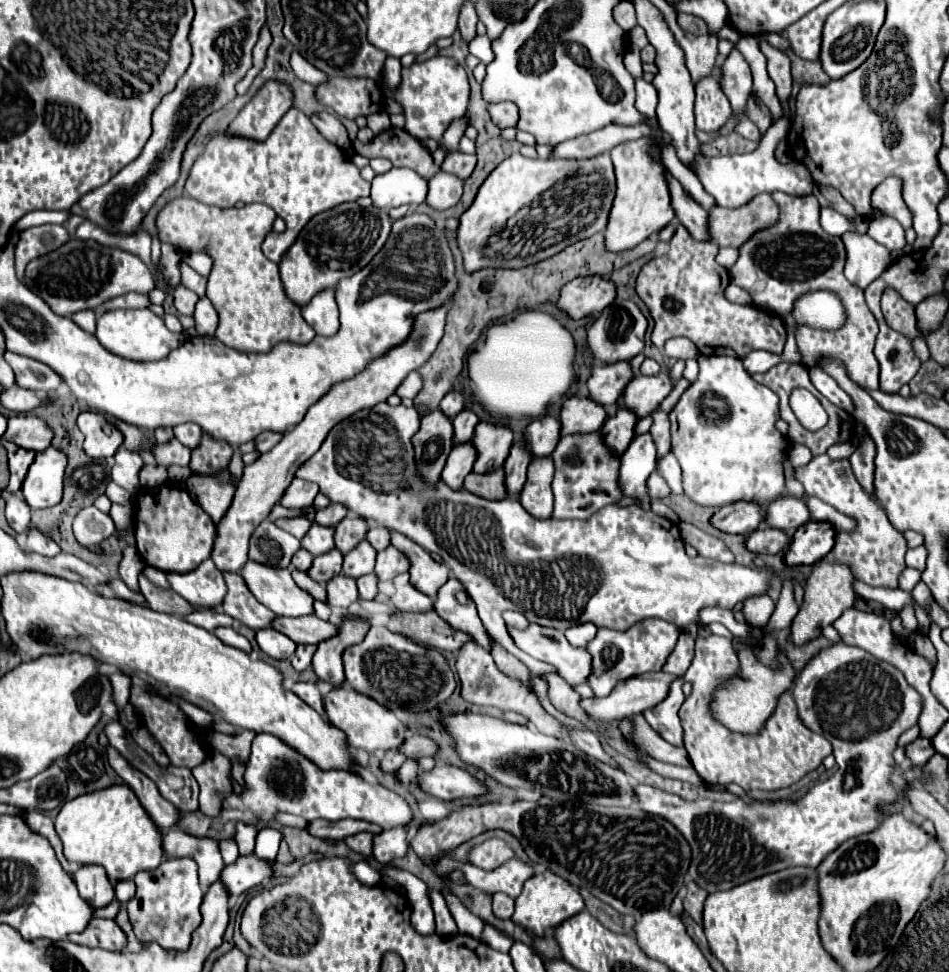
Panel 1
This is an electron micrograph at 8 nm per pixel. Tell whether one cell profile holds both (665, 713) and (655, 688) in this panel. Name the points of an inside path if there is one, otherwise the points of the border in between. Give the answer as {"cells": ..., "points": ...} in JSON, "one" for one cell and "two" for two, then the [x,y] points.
{"cells":"two","points":[[641,715],[643,711],[652,709],[667,697],[669,687],[676,678]]}

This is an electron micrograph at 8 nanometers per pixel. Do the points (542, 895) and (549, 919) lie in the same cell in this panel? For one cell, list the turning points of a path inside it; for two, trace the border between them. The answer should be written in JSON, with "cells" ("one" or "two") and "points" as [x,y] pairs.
{"cells":"one","points":[[550,914]]}

